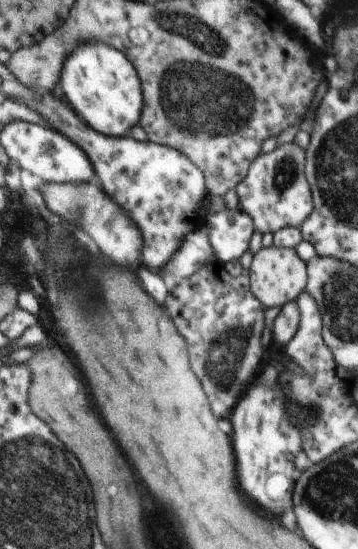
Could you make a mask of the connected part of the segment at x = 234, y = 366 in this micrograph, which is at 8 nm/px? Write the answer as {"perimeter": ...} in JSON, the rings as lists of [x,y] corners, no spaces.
{"perimeter":[[[218,260],[206,263],[197,273],[180,282],[175,298],[179,298],[181,304],[167,306],[167,310],[177,330],[187,340],[191,366],[211,400],[215,418],[229,418],[237,398],[247,390],[261,366],[264,311],[259,308],[259,300],[250,294],[247,274],[232,277]]]}

